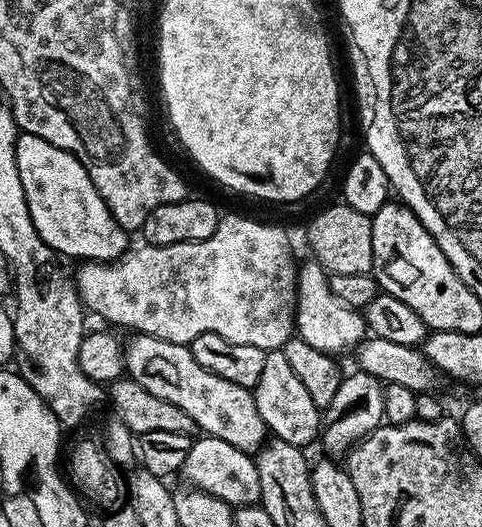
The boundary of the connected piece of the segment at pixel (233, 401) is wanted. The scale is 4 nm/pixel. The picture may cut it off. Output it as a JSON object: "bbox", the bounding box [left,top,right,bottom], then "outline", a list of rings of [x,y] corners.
{"bbox":[124,333,268,455],"outline":[[[140,333],[131,338],[131,341],[127,340],[124,345],[125,372],[128,374],[129,380],[140,383],[140,387],[144,387],[144,391],[152,391],[152,395],[157,395],[168,403],[176,403],[176,407],[180,407],[180,411],[192,415],[192,419],[205,436],[224,439],[224,443],[232,443],[232,447],[251,455],[257,454],[258,450],[266,444],[268,430],[264,419],[260,419],[260,411],[256,411],[256,399],[251,390],[240,387],[240,383],[232,383],[229,379],[220,379],[220,375],[208,371],[208,367],[200,367],[200,363],[196,363],[189,345],[168,343],[164,339],[147,333]]]}

